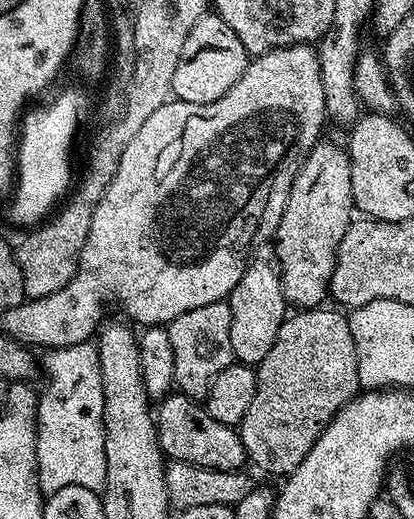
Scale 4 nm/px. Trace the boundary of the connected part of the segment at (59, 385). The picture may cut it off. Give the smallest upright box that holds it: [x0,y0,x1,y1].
[36,341,106,494]

